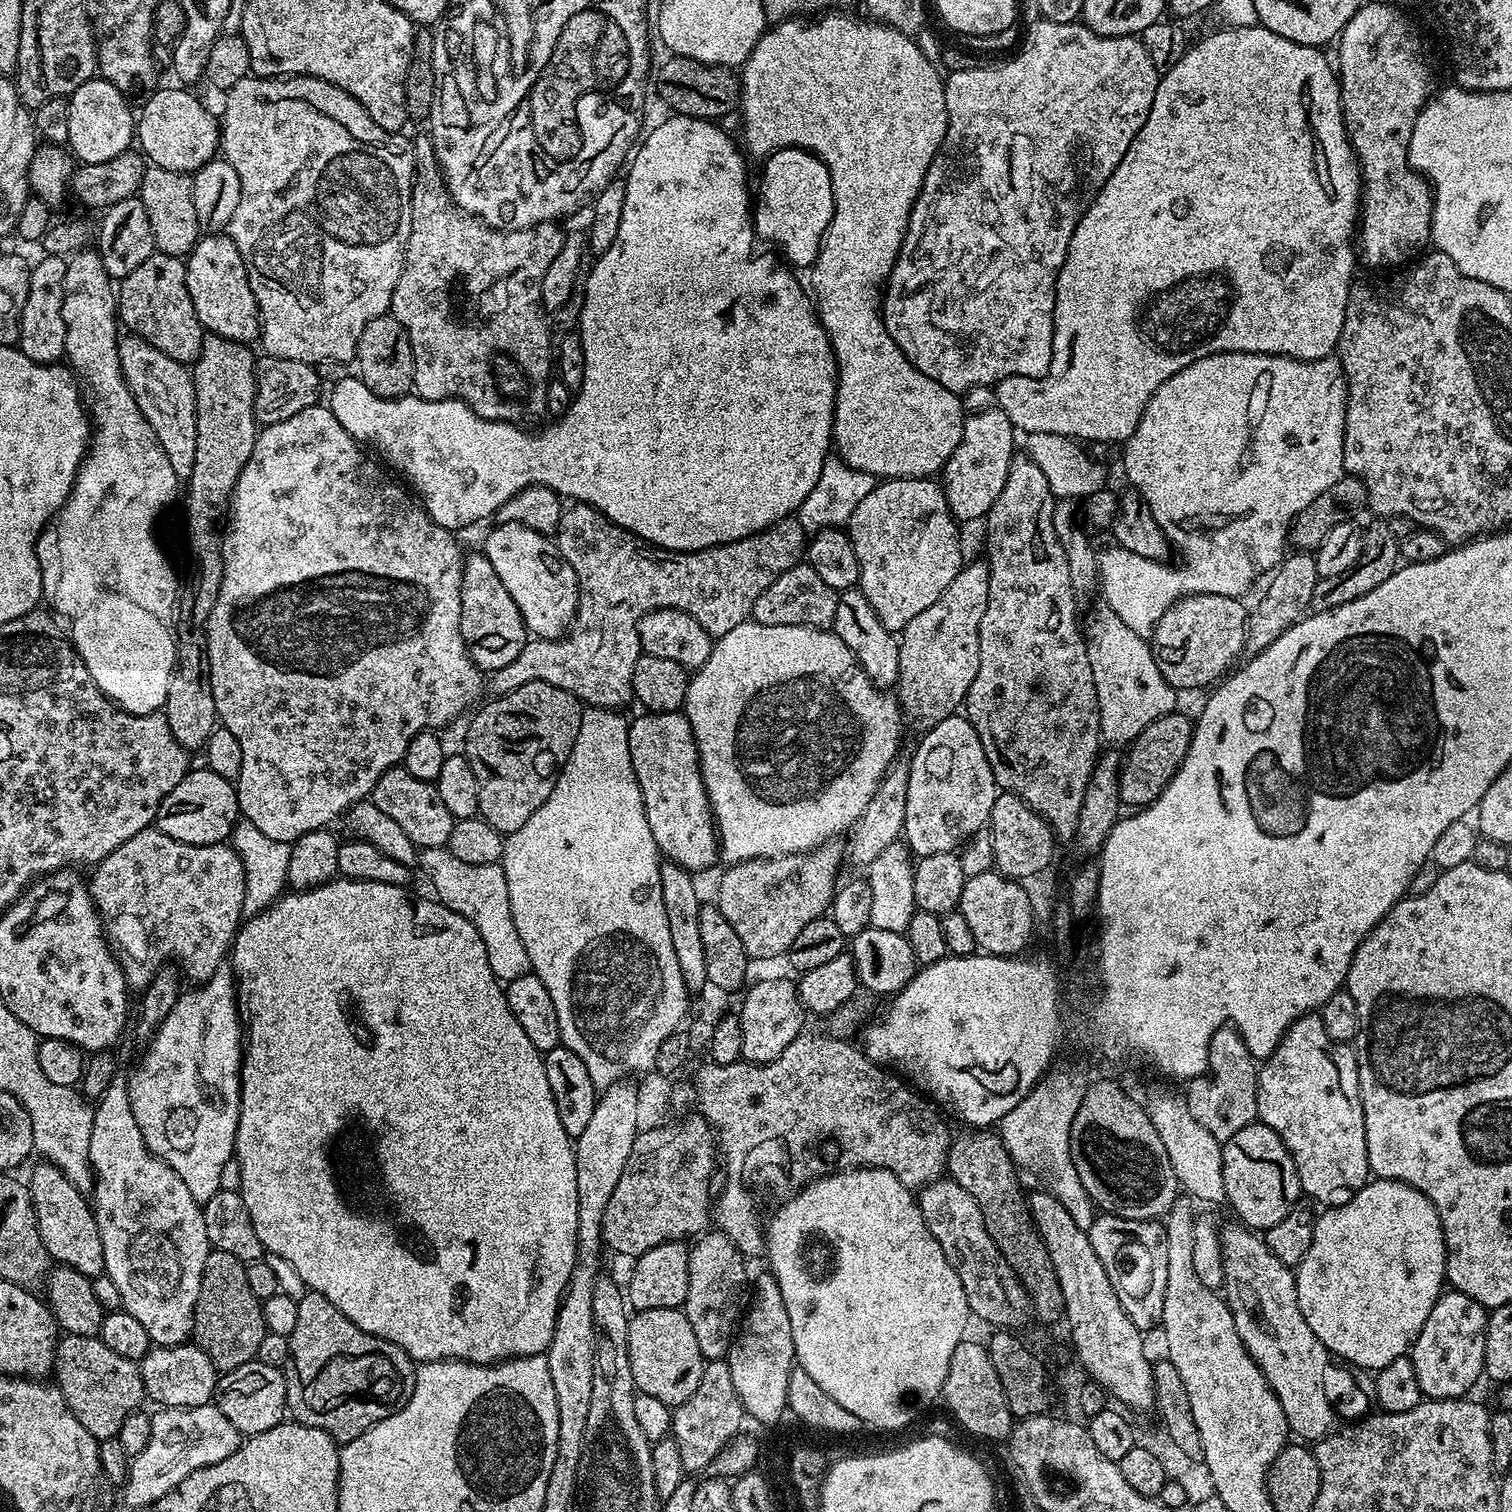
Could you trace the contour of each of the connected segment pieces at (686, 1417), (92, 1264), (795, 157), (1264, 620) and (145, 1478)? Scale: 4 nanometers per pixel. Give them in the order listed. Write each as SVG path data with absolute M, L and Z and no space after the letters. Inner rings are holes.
M727 1359L709 1360L702 1370L702 1382L686 1402L675 1405L672 1414L671 1439L678 1442L685 1473L704 1472L722 1449L741 1431L740 1423L746 1420L738 1390L734 1390L734 1378L730 1378Z
M47 1162L32 1172L32 1180L27 1181L32 1193L33 1208L36 1211L38 1234L51 1259L57 1265L72 1268L83 1276L95 1278L104 1272L104 1255L102 1254L102 1238L98 1234L96 1213L89 1197L58 1170L58 1166Z
M780 148L767 157L763 164L760 197L754 200L756 235L761 241L769 240L777 244L785 256L783 259L793 269L811 269L816 255L820 253L820 243L830 226L834 210L830 174L818 157L803 148Z
M1293 551L1285 555L1278 567L1271 573L1272 581L1264 592L1264 597L1251 609L1248 617L1247 651L1255 654L1266 650L1290 626L1303 620L1309 609L1312 608L1312 595L1316 589L1316 558L1312 552Z
M213 1403L183 1409L160 1408L156 1412L151 1415L150 1440L142 1453L131 1459L127 1482L122 1486L125 1504L136 1510L164 1497L194 1470L213 1465L236 1453L244 1441L237 1427L231 1425Z

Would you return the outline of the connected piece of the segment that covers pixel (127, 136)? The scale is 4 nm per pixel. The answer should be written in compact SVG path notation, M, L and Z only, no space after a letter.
M93 78L78 86L72 95L67 97L70 106L70 134L67 147L71 155L80 164L93 164L94 162L110 162L110 158L118 158L118 154L129 151L134 144L134 108L130 105L129 97L118 91L116 87L103 78Z

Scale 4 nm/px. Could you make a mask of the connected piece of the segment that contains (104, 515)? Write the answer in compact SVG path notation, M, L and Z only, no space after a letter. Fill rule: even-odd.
M81 250L68 260L66 266L66 286L64 287L64 297L62 298L62 322L66 322L66 342L64 343L64 356L66 357L67 363L70 365L73 372L76 373L79 383L82 385L83 391L86 393L86 404L90 409L90 443L88 450L84 454L84 460L80 464L80 469L76 472L76 481L74 486L70 490L68 495L68 501L60 508L58 515L49 523L48 527L40 533L40 541L36 543L36 556L40 560L40 569L42 570L42 582L44 583L44 596L46 600L52 603L51 611L56 614L60 612L72 612L72 632L70 628L70 639L73 644L76 645L77 654L84 659L84 665L86 670L90 670L90 678L94 678L94 682L101 690L103 690L105 696L112 701L113 704L121 707L124 711L134 714L135 716L141 716L142 714L150 714L151 712L159 712L164 707L166 702L166 694L170 690L170 678L172 677L172 671L176 669L176 633L174 631L174 623L172 624L172 616L168 611L175 609L178 604L178 568L172 565L170 557L164 553L164 548L160 545L160 540L156 537L156 523L160 520L160 515L164 512L164 507L171 502L172 499L177 499L178 488L176 492L176 484L178 484L178 478L174 474L174 466L170 466L170 458L166 458L166 450L162 450L162 442L158 442L158 438L154 434L154 430L150 426L150 422L146 417L138 410L138 402L134 402L134 394L130 394L130 390L126 386L126 378L122 374L122 366L120 365L120 359L118 358L118 346L120 345L120 336L116 328L118 329L118 296L114 291L114 281L112 277L106 274L106 270L102 266L102 258L100 257L99 251L96 250Z

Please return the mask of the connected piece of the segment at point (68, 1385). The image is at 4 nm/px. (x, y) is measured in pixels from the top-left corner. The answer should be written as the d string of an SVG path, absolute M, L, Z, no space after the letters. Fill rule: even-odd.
M64 1334L59 1337L54 1383L66 1406L70 1406L74 1418L78 1418L78 1422L90 1430L97 1442L117 1439L122 1430L122 1422L126 1422L128 1415L137 1411L143 1405L140 1403L146 1400L139 1363L130 1358L122 1358L122 1354L114 1354L110 1346L95 1336Z

